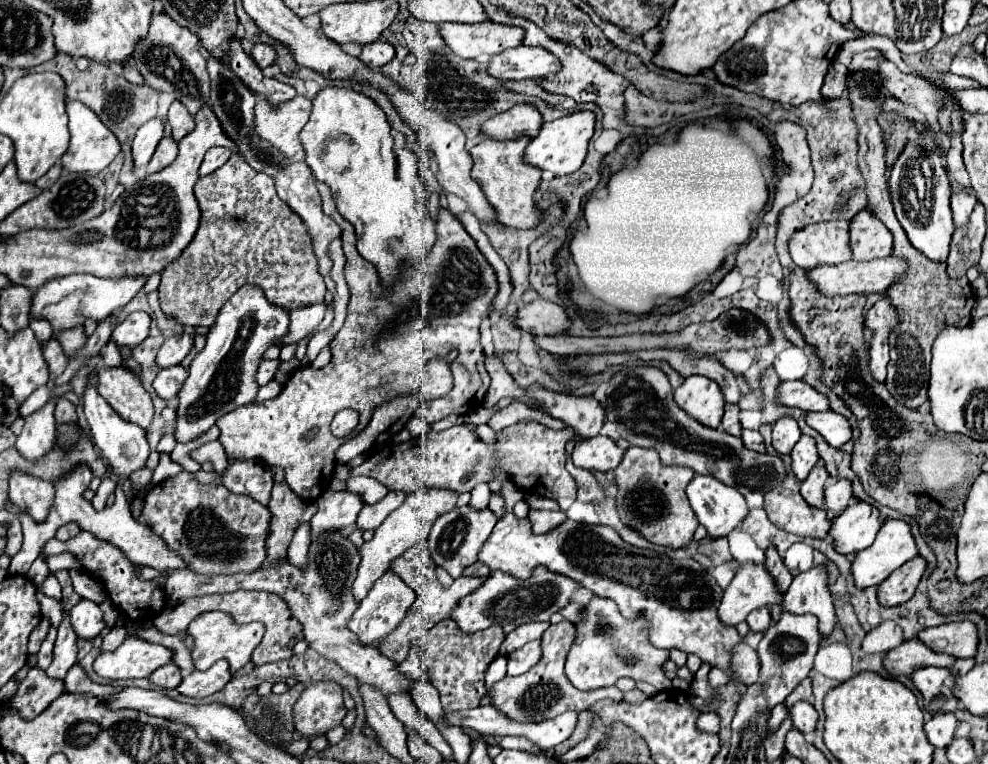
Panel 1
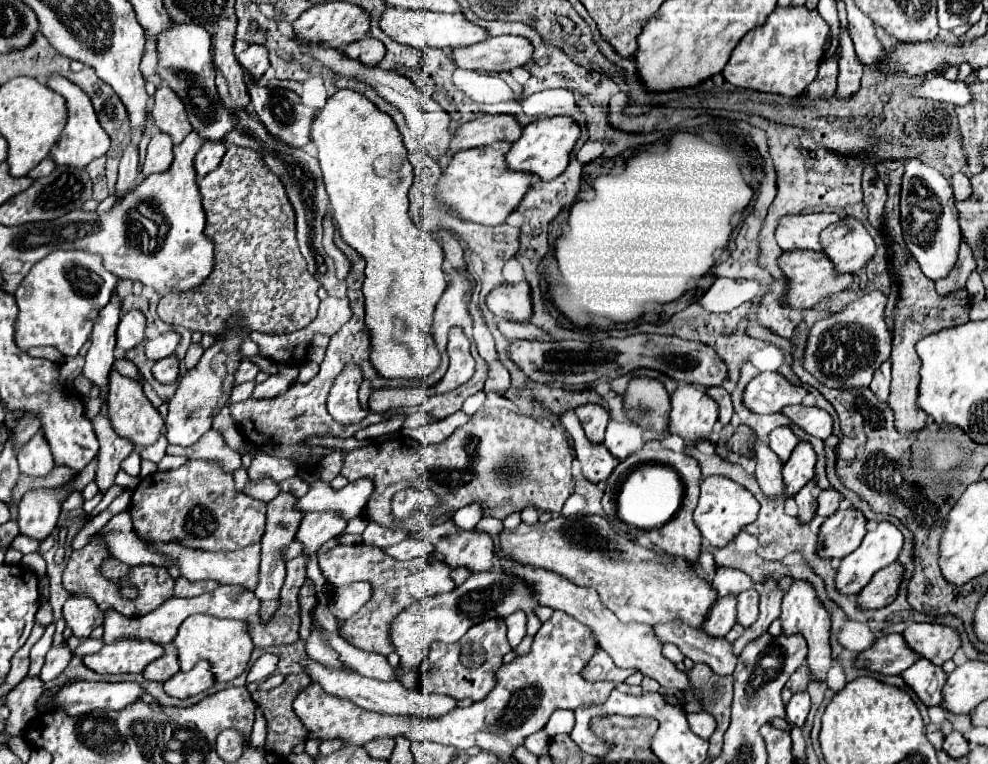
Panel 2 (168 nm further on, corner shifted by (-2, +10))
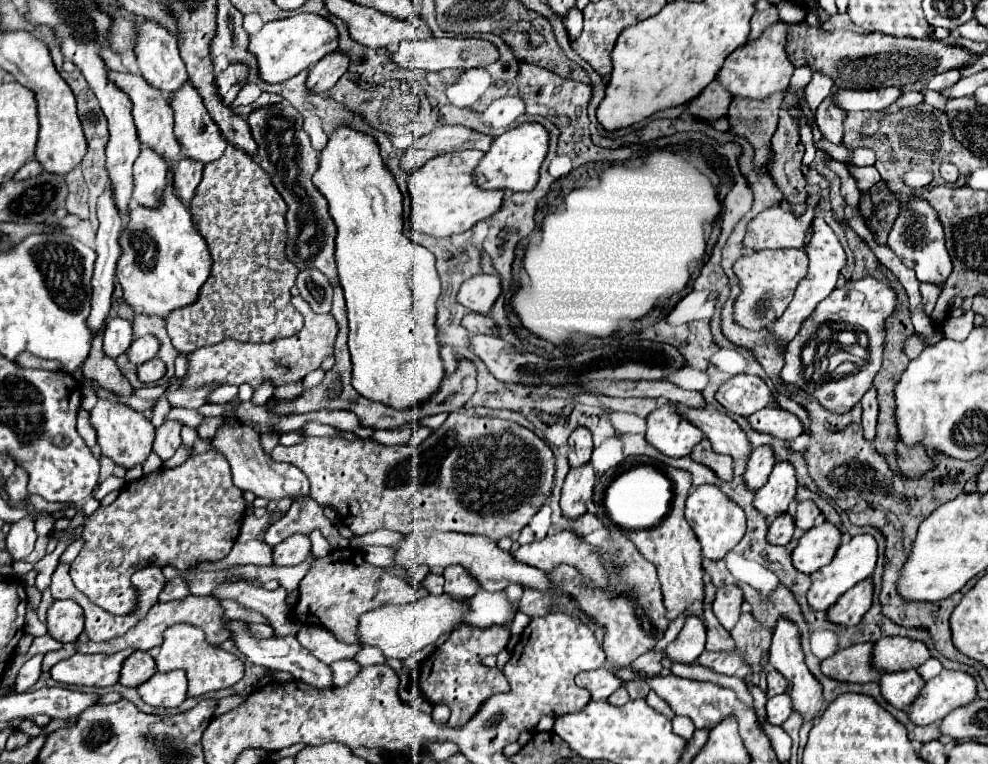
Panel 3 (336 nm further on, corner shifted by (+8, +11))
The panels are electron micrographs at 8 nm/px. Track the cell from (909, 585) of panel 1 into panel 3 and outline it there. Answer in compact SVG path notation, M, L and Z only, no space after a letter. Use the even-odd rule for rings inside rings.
M866 578L864 582L858 582L852 590L848 590L844 598L838 598L836 606L828 610L828 618L836 624L854 626L860 622L864 612L870 610L872 596L874 596L874 582L872 578Z

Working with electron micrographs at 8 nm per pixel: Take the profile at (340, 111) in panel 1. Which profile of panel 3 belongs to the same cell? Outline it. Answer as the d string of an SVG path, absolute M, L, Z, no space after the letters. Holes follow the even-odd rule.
M336 126L330 130L328 134L328 142L320 152L320 194L328 200L328 212L336 224L336 264L338 264L338 278L344 290L344 298L346 298L346 308L348 308L348 326L350 326L350 336L348 336L348 348L350 348L350 356L352 356L352 386L358 394L362 394L368 400L376 400L376 402L384 402L392 408L404 410L404 408L416 408L420 406L426 398L430 398L430 394L434 394L440 386L440 380L444 376L444 366L440 360L440 350L436 344L436 298L440 296L440 278L434 266L434 254L430 250L426 250L424 246L414 244L402 230L402 194L396 186L396 180L388 180L386 174L392 174L388 170L388 166L384 164L384 158L380 156L380 148L374 136L358 132L352 126Z

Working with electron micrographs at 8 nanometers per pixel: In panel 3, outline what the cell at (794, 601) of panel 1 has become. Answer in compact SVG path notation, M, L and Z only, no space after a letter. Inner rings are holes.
M780 616L780 620L776 622L776 628L774 628L774 634L772 634L770 664L780 674L784 674L784 678L788 680L788 694L792 696L794 710L798 710L804 718L814 718L818 708L820 708L820 704L822 704L822 686L814 678L814 674L808 670L808 666L804 662L804 652L802 652L802 646L800 646L798 626L794 622L790 622L788 618L784 618L784 616Z

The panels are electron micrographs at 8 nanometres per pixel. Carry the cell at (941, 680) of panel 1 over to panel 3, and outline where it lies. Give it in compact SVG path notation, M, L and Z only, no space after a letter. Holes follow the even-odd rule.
M904 670L904 672L890 672L880 678L880 688L882 696L896 708L900 710L910 710L914 700L918 698L916 694L922 692L926 686L924 678L916 670Z

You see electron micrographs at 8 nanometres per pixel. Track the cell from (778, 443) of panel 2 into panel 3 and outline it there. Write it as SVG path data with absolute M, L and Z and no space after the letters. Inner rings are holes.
M772 446L754 448L752 458L748 460L748 466L744 470L744 480L754 486L752 490L758 490L764 484L764 480L772 472L774 462L776 462L776 458L774 458L774 448Z

